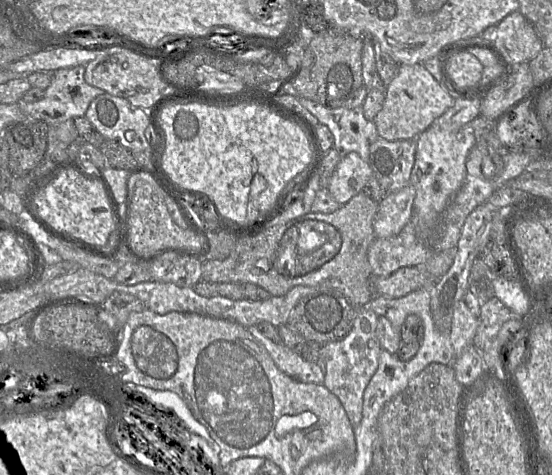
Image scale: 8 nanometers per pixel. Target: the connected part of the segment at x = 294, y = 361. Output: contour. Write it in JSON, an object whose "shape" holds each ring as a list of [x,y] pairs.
{"shape":[[[256,326],[246,329],[265,348],[275,365],[283,373],[300,382],[323,385],[324,375],[318,363],[306,361],[282,343],[271,341]]]}

